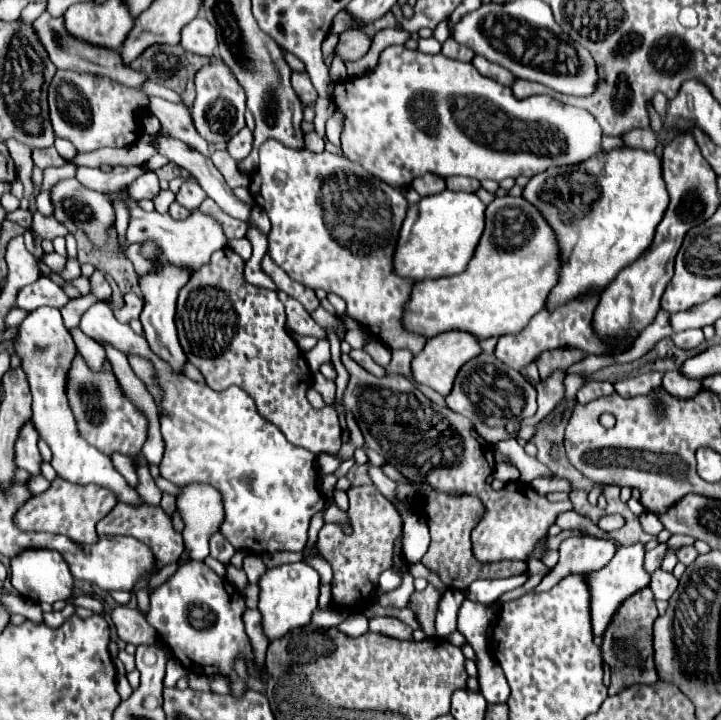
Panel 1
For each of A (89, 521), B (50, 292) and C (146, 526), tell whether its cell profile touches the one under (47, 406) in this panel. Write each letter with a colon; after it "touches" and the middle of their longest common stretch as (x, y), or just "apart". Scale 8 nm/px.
A: touches (89, 483)
B: touches (45, 306)
C: touches (129, 503)

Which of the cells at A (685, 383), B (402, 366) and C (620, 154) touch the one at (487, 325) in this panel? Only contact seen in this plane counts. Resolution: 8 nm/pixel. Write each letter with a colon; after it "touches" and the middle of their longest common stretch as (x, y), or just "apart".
A: apart
B: apart
C: touches (556, 239)

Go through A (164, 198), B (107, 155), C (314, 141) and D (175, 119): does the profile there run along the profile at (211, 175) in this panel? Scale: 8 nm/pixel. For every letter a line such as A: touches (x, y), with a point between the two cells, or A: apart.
A: apart
B: touches (155, 145)
C: apart
D: touches (188, 145)

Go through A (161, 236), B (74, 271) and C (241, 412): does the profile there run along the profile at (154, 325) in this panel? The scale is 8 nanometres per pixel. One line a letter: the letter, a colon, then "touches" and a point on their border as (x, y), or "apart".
A: touches (176, 266)
B: apart
C: touches (159, 356)

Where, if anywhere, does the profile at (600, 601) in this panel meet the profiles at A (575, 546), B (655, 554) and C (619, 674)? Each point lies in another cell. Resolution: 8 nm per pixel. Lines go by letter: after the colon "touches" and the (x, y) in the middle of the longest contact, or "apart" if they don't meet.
A: touches (606, 564)
B: touches (643, 565)
C: touches (620, 606)

